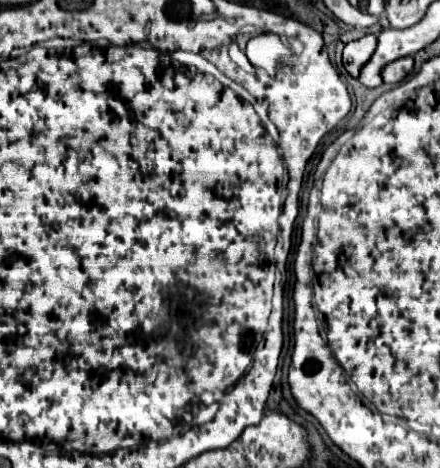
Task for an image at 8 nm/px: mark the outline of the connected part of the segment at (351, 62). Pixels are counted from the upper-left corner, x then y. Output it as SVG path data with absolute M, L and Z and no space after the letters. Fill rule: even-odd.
M367 34L367 36L359 38L359 40L353 40L353 42L349 42L345 46L345 50L343 50L343 66L353 78L357 78L361 68L369 62L369 58L375 52L375 46L377 46L377 38L373 34Z

